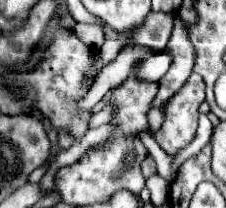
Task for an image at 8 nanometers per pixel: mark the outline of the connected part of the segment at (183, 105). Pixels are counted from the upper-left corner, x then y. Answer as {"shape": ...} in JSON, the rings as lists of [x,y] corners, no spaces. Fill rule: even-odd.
{"shape":[[[191,74],[183,88],[165,104],[165,122],[155,134],[155,140],[169,156],[175,156],[179,150],[193,142],[197,132],[199,104],[203,100],[205,82],[199,74]]]}

